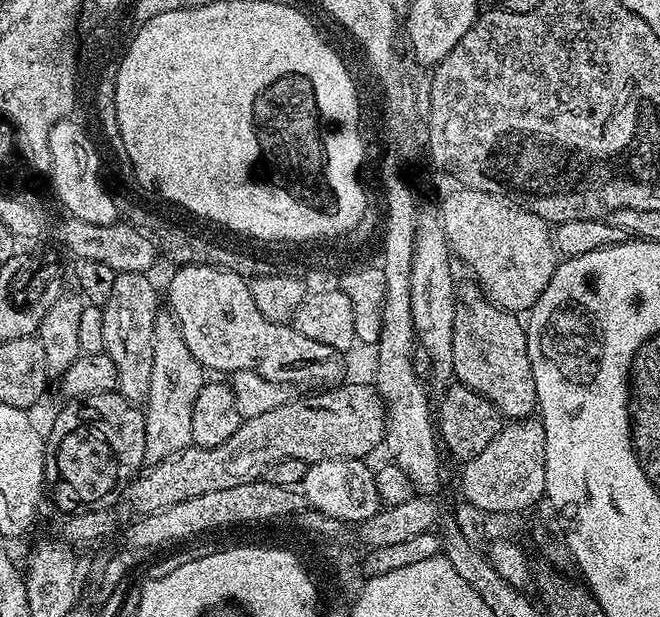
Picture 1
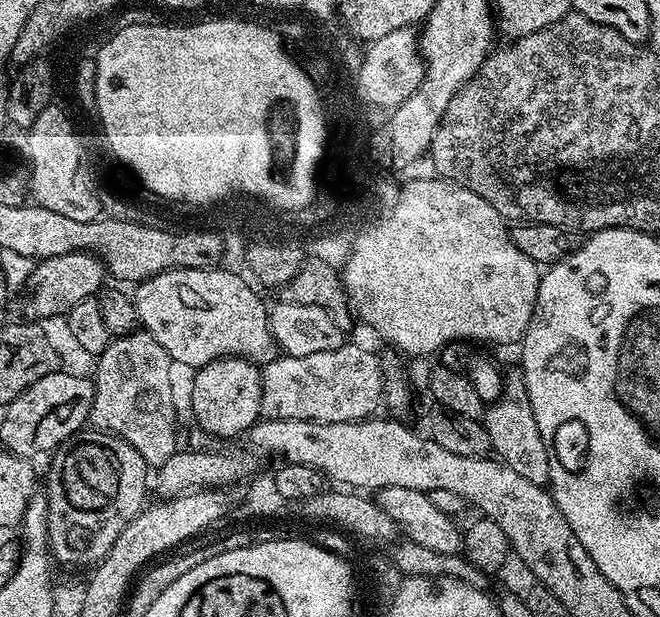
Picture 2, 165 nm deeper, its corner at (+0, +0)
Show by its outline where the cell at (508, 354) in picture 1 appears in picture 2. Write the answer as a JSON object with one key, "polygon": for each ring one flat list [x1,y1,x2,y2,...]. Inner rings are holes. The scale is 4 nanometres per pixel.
{"polygon":[[519,371,507,373,503,377,503,392,499,400,489,403,482,416,484,429,490,434,492,452,501,464,510,466,522,478,544,486,548,484,548,449,542,442,542,434,538,434,538,422,534,422,534,410,530,406,530,398,526,390,526,382]]}

